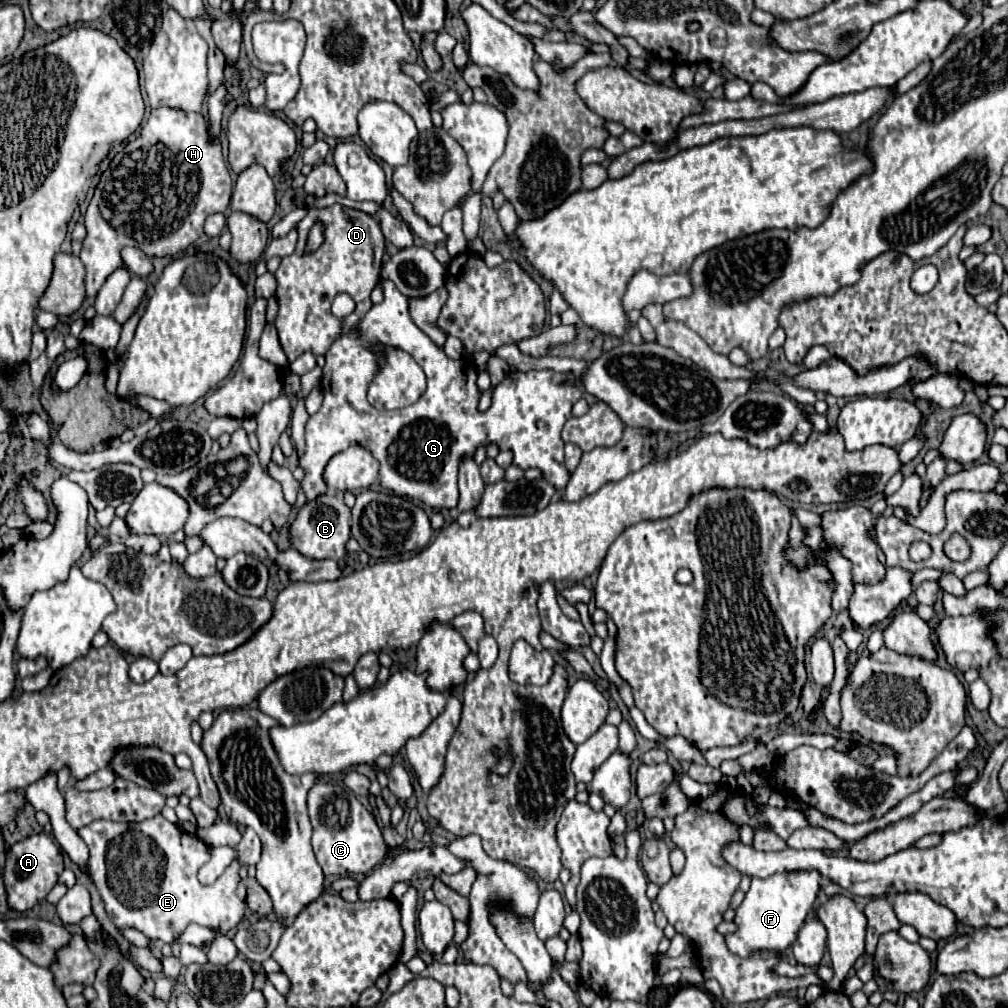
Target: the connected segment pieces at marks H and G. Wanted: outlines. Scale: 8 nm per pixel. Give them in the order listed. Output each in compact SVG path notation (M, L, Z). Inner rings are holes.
M157 108L157 110L151 110L149 114L149 120L147 124L141 128L141 134L137 136L137 140L129 142L125 146L123 152L119 152L109 168L103 172L97 188L95 188L95 194L91 198L91 204L87 208L87 214L85 214L85 228L87 228L87 236L83 240L83 250L81 250L81 262L85 264L85 270L87 270L87 276L85 276L85 288L87 288L87 298L95 298L101 284L105 282L105 278L117 270L123 262L121 262L121 248L123 246L139 246L149 258L163 258L163 256L173 256L177 252L183 252L189 244L193 244L201 234L203 234L203 222L209 214L215 214L215 212L225 212L229 208L229 198L231 198L231 190L233 190L233 180L229 176L229 168L223 160L223 154L221 154L221 144L219 142L211 142L209 140L209 122L201 116L201 114L193 114L193 112L181 112L181 110L173 110L173 108Z
M381 280L383 288L383 302L375 304L365 318L359 322L359 328L355 332L349 332L341 338L337 338L329 352L325 354L325 366L321 376L321 390L323 390L323 404L319 412L309 416L309 422L305 426L305 452L299 456L299 466L305 470L303 478L303 490L307 500L313 500L321 494L325 494L327 486L323 482L323 468L329 462L329 458L341 450L345 450L351 444L361 444L367 450L373 452L373 456L379 460L379 480L381 486L397 496L409 496L415 500L421 500L423 504L431 506L433 510L441 508L455 508L459 502L459 488L457 488L457 472L461 460L465 456L473 458L477 448L497 444L499 450L511 450L513 452L513 464L527 470L527 468L539 468L543 472L543 478L549 480L557 490L563 490L571 478L569 470L565 468L563 460L563 440L561 430L565 422L571 416L571 406L581 398L581 386L577 384L577 376L573 372L553 372L549 368L545 370L511 370L505 374L505 378L491 388L491 408L487 412L479 412L477 404L481 398L481 390L477 386L477 368L473 366L471 358L459 358L451 360L423 330L417 328L417 324L411 320L409 314L409 298L403 296L397 286L391 280ZM375 342L397 346L413 356L413 360L423 368L427 376L427 390L419 398L419 402L403 408L403 410L377 410L367 402L367 386L373 378L373 352L367 348Z

